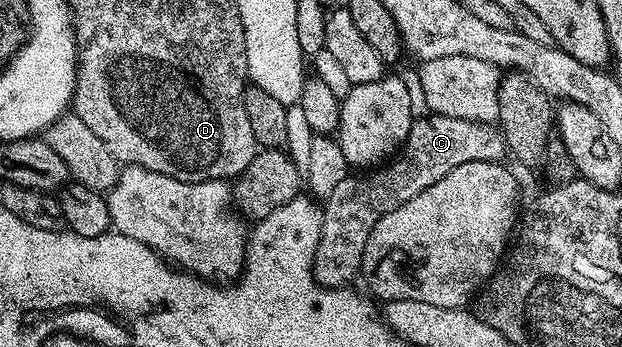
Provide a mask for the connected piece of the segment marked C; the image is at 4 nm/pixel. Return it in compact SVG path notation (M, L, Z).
M431 113L426 116L420 121L419 118L412 120L407 141L394 160L366 175L348 175L345 179L341 179L341 183L337 183L333 195L326 197L324 205L327 206L322 206L321 209L323 226L318 236L319 250L315 253L315 279L320 285L343 287L351 283L354 277L358 278L363 268L365 243L376 223L389 211L401 207L401 203L409 203L409 199L413 199L413 195L421 195L421 191L425 191L425 187L433 187L433 183L437 183L437 179L441 179L445 175L449 175L449 171L453 171L453 167L461 167L461 163L473 163L474 161L502 162L504 160L505 142L502 132L494 124L466 121L440 113Z

